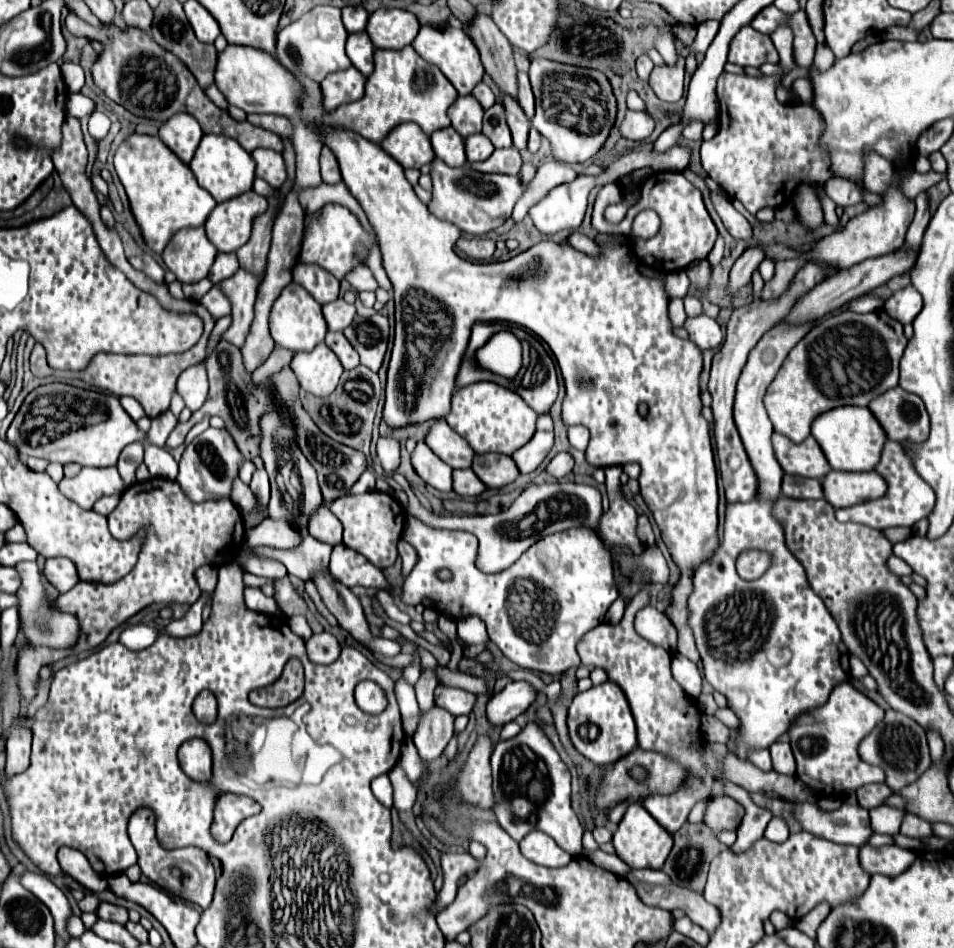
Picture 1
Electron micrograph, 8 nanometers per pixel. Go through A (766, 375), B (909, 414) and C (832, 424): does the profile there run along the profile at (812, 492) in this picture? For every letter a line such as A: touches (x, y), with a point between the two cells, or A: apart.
A: touches (780, 484)
B: apart
C: apart

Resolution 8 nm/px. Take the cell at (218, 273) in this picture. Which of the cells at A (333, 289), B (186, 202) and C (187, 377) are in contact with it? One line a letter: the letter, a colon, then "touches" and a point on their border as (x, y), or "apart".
A: apart
B: apart
C: apart

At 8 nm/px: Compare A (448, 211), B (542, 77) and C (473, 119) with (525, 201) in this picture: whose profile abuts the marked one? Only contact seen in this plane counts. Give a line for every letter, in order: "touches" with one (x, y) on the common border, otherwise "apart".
A: touches (517, 201)
B: touches (562, 160)
C: apart

